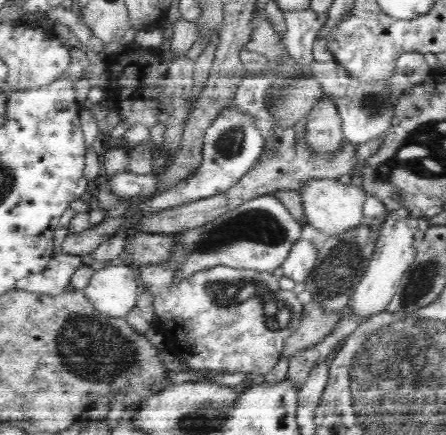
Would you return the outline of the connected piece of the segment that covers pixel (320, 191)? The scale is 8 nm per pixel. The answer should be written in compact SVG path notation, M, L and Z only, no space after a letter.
M314 178L302 181L299 184L299 192L308 224L330 236L365 223L363 205L366 193L361 187L340 184L338 179L332 178Z

